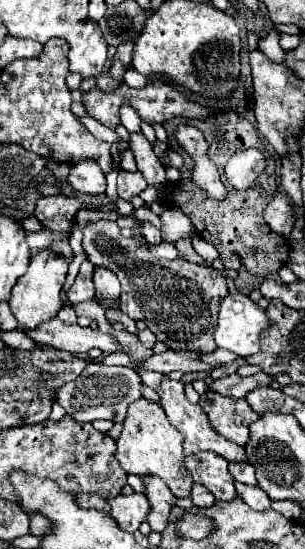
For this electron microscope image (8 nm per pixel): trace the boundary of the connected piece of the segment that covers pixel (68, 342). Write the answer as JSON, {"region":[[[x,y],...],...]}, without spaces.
{"region":[[[60,318],[48,320],[48,324],[40,324],[40,328],[34,328],[32,332],[28,332],[26,328],[22,330],[36,344],[48,344],[72,354],[86,354],[92,348],[100,348],[104,354],[122,352],[122,346],[116,342],[112,334],[82,328],[78,324],[64,324]]]}

